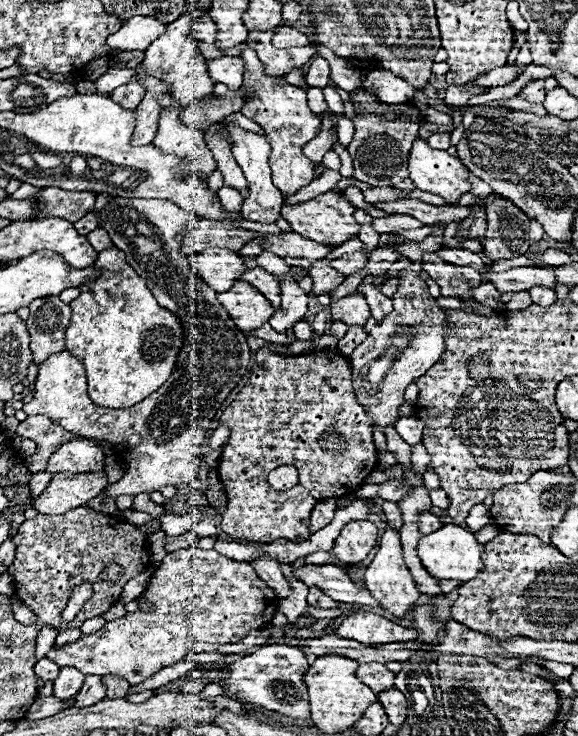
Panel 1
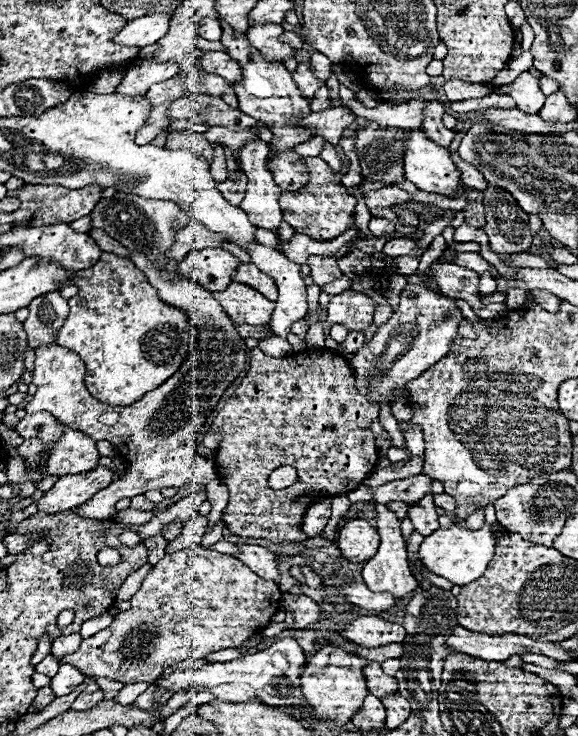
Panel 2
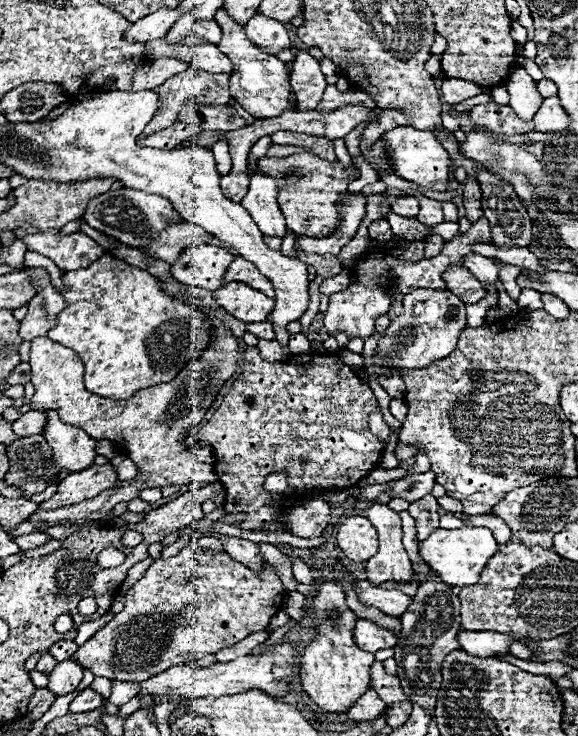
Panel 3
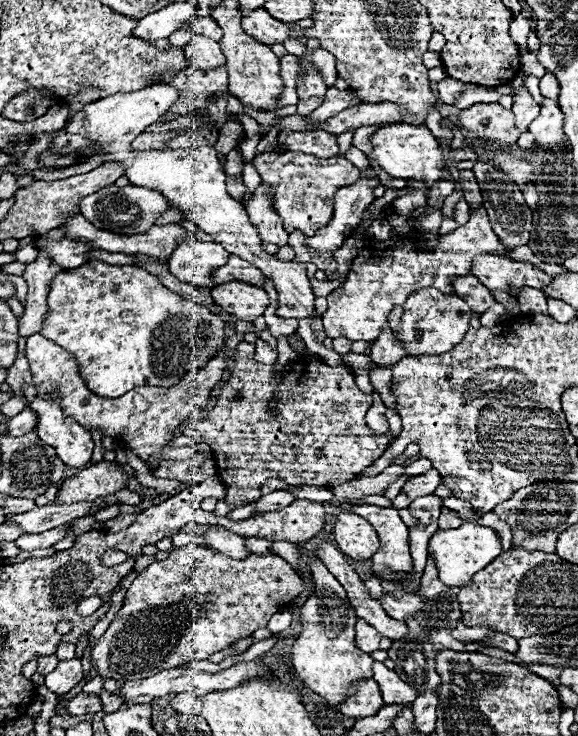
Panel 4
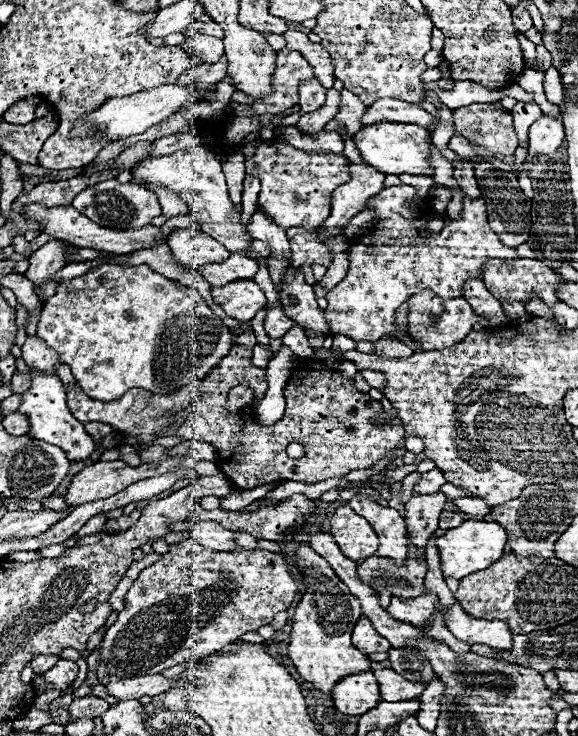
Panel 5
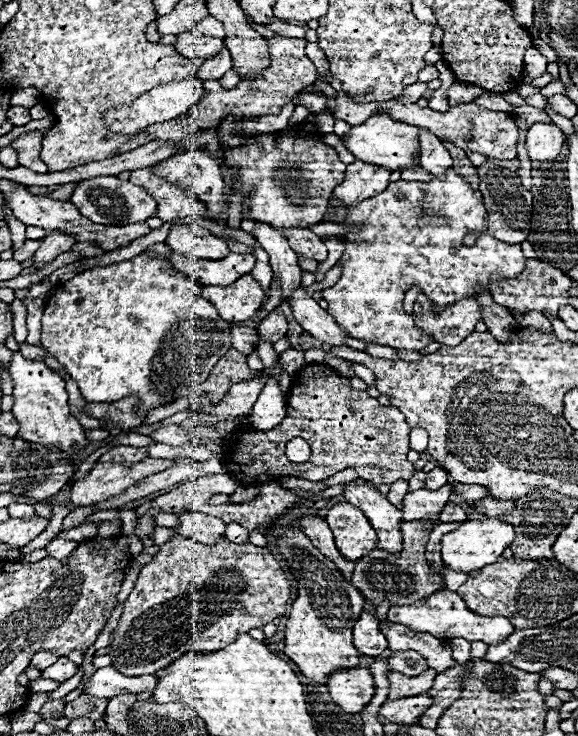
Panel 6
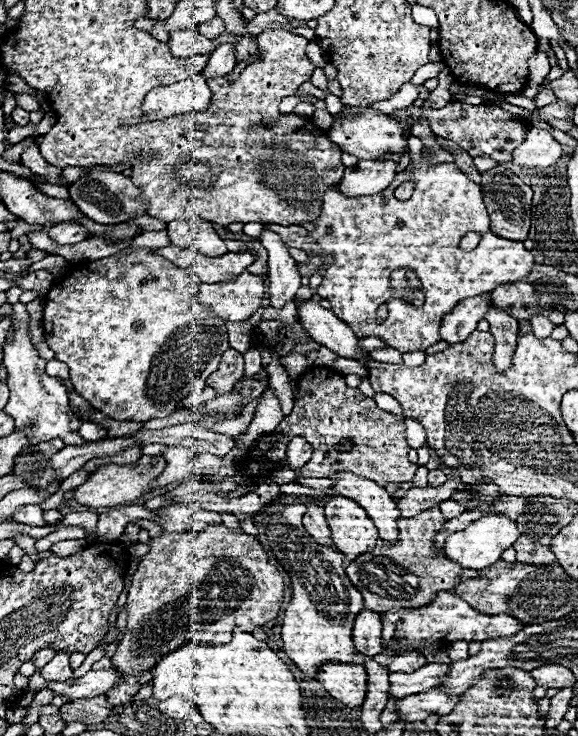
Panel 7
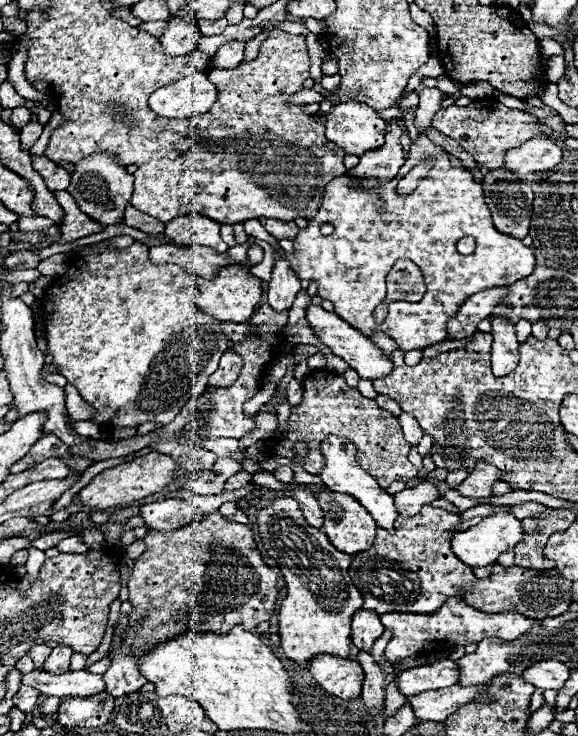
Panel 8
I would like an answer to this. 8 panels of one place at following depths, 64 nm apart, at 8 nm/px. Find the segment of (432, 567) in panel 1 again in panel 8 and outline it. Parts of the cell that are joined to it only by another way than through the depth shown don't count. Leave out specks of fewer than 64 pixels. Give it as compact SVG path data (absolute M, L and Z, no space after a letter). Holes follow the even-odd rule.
M496 512L480 524L456 532L452 538L452 550L464 564L482 568L496 562L502 552L514 550L522 538L522 522L510 512Z

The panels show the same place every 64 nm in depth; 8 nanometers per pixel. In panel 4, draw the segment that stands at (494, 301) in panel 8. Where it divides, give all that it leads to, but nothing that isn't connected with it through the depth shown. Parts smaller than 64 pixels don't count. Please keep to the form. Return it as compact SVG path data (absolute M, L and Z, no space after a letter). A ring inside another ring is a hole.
M424 288L410 294L404 304L402 324L396 332L396 340L406 348L408 356L424 356L424 354L444 354L456 346L464 334L470 330L470 306L452 294L440 294L438 290Z

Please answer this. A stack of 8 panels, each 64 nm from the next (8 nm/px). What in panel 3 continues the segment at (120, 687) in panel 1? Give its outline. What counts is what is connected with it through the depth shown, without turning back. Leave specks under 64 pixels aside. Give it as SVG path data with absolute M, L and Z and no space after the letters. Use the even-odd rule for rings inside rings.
M96 676L96 678L94 678L94 682L90 684L90 688L92 688L96 694L100 694L100 696L108 698L108 696L110 696L110 688L112 688L112 680Z

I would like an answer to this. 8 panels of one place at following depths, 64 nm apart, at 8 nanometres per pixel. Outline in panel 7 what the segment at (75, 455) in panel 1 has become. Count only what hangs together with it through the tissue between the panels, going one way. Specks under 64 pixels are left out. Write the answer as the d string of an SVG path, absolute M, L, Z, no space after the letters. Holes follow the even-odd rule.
M22 302L12 304L10 322L12 322L12 340L4 342L4 360L2 360L8 372L10 400L2 412L10 414L16 420L16 426L32 422L32 444L46 442L48 438L60 438L64 440L64 444L80 446L80 442L84 442L84 438L78 434L80 420L72 416L66 386L58 378L50 378L44 372L46 360L40 358L38 348L30 340L30 316Z

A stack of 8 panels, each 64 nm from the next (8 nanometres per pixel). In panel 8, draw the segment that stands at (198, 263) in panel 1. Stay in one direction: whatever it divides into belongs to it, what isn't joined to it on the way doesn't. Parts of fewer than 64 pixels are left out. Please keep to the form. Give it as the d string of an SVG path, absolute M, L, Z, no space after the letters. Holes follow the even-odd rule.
M200 212L176 216L166 222L164 234L182 244L202 244L214 248L218 254L226 252L228 246L220 238L220 224L206 218Z

